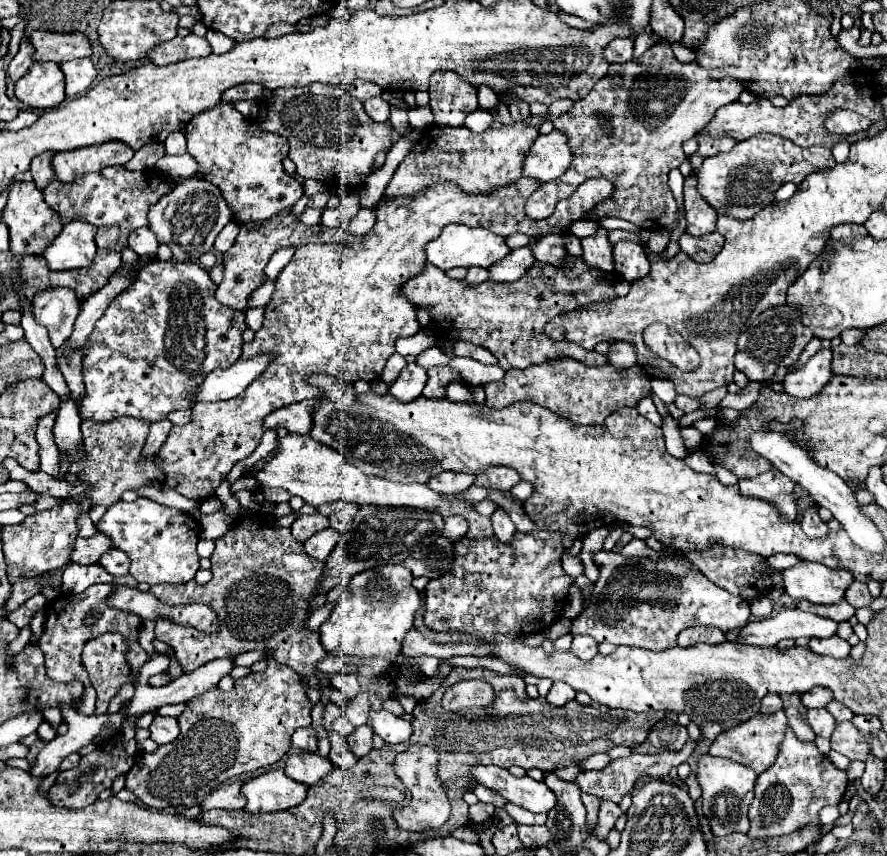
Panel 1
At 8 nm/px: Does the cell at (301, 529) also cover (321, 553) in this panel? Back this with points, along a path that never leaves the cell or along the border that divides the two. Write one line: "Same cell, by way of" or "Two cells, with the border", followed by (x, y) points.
Two cells, with the border (304, 544), (312, 535), (331, 526)

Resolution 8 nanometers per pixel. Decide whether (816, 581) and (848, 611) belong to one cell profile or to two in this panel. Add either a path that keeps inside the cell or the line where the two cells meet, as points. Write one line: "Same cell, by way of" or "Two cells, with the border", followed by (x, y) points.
Two cells, with the border (797, 600), (806, 600), (813, 604), (821, 604), (821, 606), (825, 606), (839, 603), (842, 599), (845, 599)

